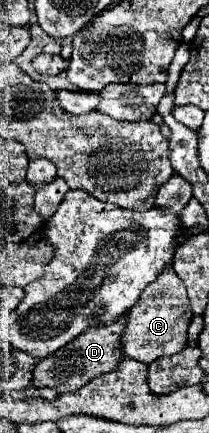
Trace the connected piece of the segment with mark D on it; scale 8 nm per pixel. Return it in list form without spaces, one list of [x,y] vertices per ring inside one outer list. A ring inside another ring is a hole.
[[[121,316],[109,326],[93,326],[81,332],[73,342],[59,348],[55,354],[41,358],[33,370],[33,388],[55,388],[57,392],[75,392],[89,384],[93,378],[117,370],[119,362],[125,358],[121,350],[121,334],[127,326],[127,318]]]

